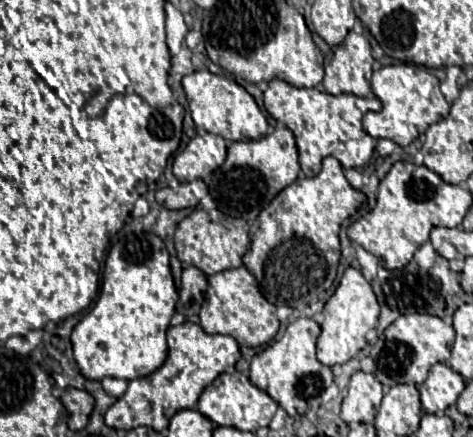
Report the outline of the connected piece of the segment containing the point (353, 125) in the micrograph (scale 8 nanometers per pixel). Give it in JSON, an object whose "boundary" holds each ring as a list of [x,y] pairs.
{"boundary":[[[272,79],[264,91],[264,107],[276,121],[282,121],[296,137],[296,147],[300,153],[300,167],[306,177],[320,173],[322,159],[332,155],[344,169],[362,167],[370,161],[376,141],[362,126],[362,113],[356,107],[356,97],[352,94],[330,95],[318,89],[298,89],[282,79]]]}

